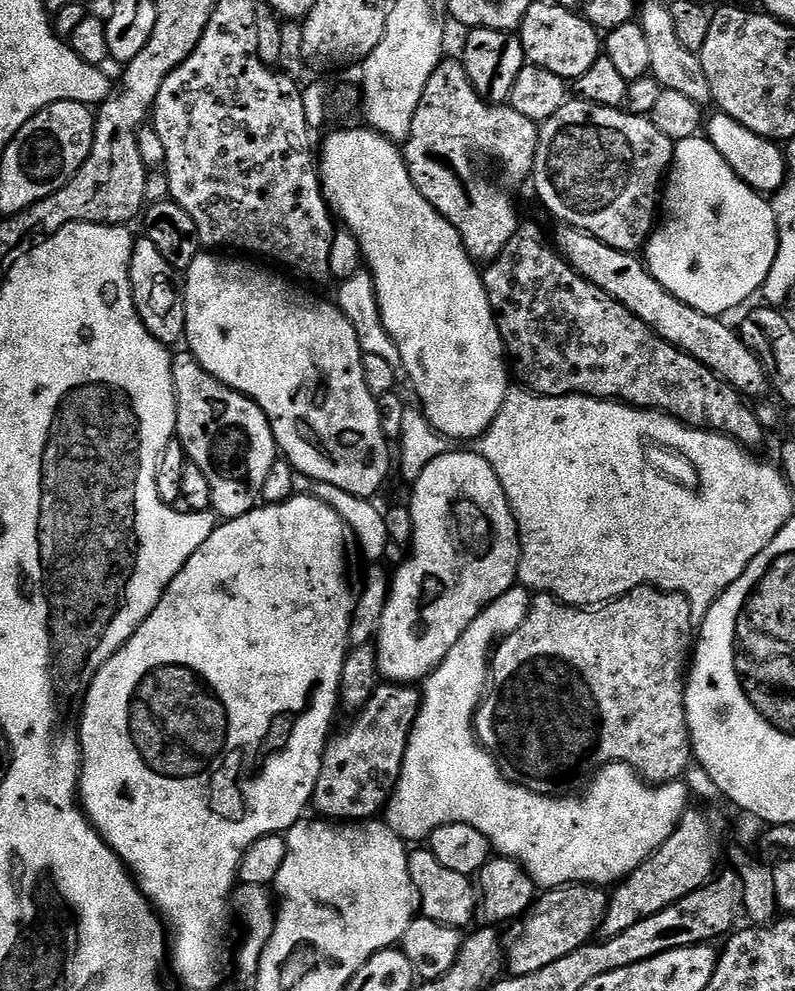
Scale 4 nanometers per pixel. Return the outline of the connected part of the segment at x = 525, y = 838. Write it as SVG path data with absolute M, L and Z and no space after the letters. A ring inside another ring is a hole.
M523 586L506 590L506 594L486 606L482 614L478 614L478 618L466 626L450 654L446 654L442 663L423 681L420 713L408 739L400 780L388 800L386 823L405 842L427 841L434 830L438 830L438 826L474 826L474 830L488 839L493 853L517 860L540 890L563 888L570 884L615 885L631 876L634 870L638 870L638 866L645 864L680 825L689 807L688 786L684 782L653 786L629 764L608 764L599 769L579 798L543 796L513 784L504 777L496 765L496 756L487 752L476 738L476 709L480 707L490 683L490 661L494 645L501 638L514 634L514 630L526 622L532 598L533 593Z

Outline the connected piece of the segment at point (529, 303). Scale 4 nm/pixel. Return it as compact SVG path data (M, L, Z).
M521 227L514 238L502 250L502 254L493 260L491 264L483 269L484 285L486 294L490 298L492 313L496 316L496 325L500 331L500 336L504 340L506 355L510 361L511 371L521 380L523 387L527 391L538 396L592 396L595 400L614 400L622 404L629 404L632 408L643 408L650 412L664 412L668 416L673 416L675 420L680 420L690 428L701 428L703 432L721 432L723 436L737 440L749 450L756 450L756 447L764 440L766 426L756 416L756 408L751 403L746 402L745 397L741 396L736 389L731 388L721 376L715 376L706 366L702 366L693 356L688 356L685 352L668 344L660 336L657 336L652 329L644 325L622 302L610 298L606 290L598 290L594 282L582 278L576 273L568 261L560 255L559 251L551 243L548 244L540 237L540 232L536 228Z

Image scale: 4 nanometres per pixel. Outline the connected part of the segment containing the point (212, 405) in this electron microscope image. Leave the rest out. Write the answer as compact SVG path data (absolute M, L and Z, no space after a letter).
M187 350L178 351L172 357L172 373L176 387L176 434L175 439L183 446L189 461L206 474L212 491L211 511L225 521L236 520L252 511L261 503L266 477L278 459L276 439L266 414L256 403L236 392L230 386L218 382Z

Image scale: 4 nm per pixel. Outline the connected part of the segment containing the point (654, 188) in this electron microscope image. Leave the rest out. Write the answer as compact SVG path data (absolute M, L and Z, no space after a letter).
M572 98L562 106L562 110L558 110L558 114L543 121L530 180L536 183L541 202L560 219L561 225L586 232L606 242L606 246L636 254L647 245L657 223L658 201L668 169L672 166L673 147L674 141L666 138L649 117L633 116L627 110Z

